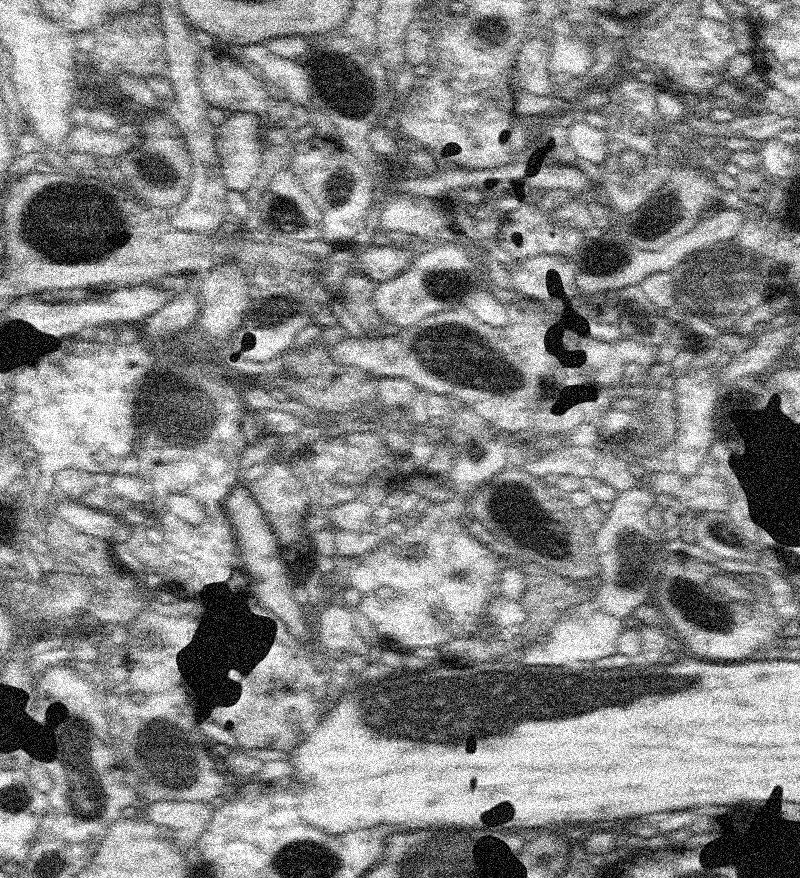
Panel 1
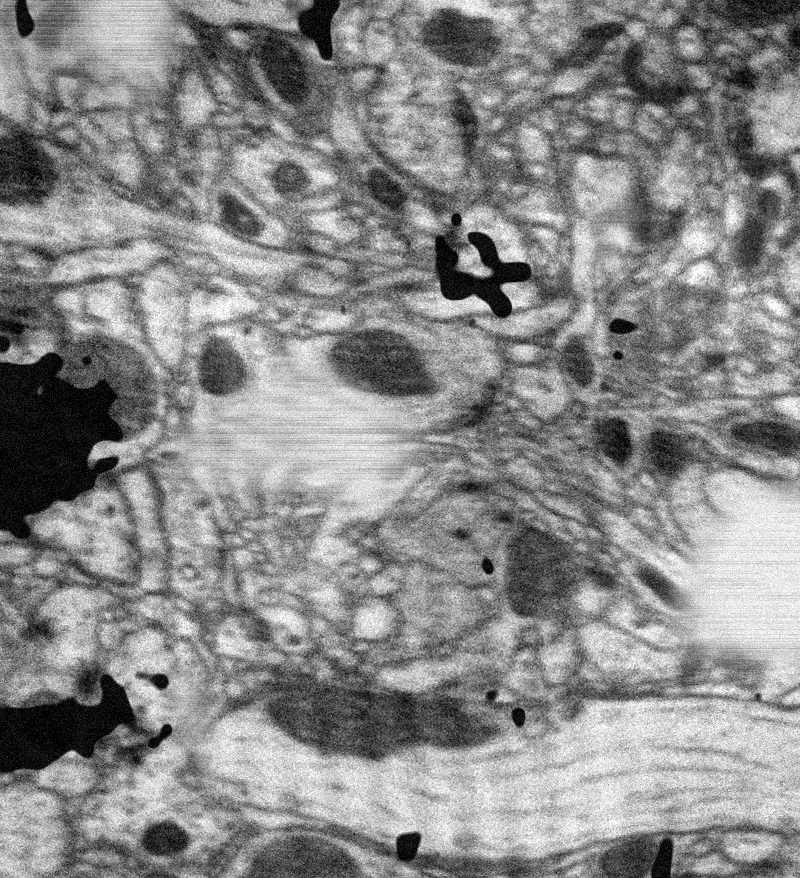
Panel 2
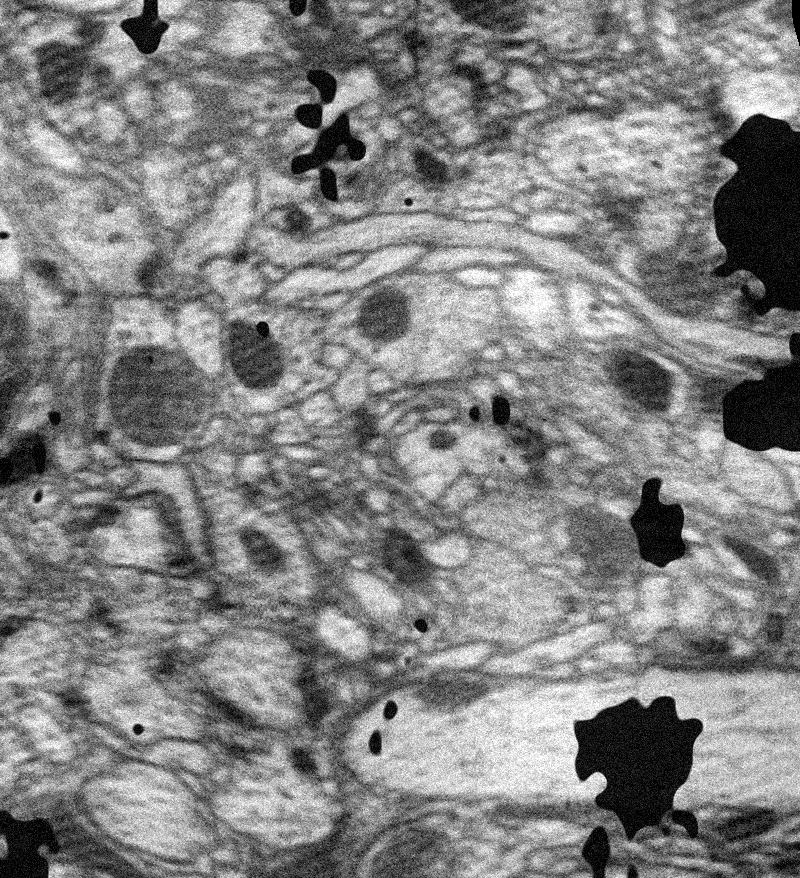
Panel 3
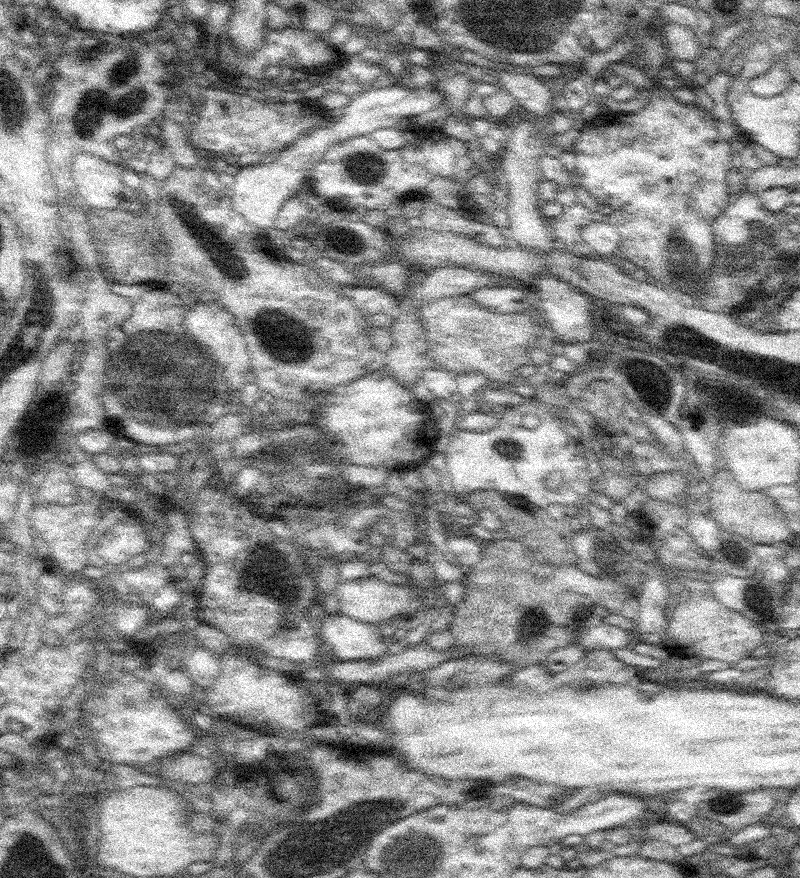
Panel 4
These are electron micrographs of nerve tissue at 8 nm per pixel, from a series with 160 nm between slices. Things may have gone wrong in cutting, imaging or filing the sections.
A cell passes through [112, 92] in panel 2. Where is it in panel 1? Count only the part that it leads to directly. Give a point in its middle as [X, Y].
[127, 136]

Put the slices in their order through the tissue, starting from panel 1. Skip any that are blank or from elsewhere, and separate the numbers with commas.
1, 2, 3, 4

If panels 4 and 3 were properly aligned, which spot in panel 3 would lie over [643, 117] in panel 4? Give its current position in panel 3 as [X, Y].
[619, 109]

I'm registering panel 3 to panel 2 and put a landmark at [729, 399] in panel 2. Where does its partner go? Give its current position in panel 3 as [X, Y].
[776, 342]

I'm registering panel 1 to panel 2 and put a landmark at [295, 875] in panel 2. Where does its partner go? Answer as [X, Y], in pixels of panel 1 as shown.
[439, 870]

